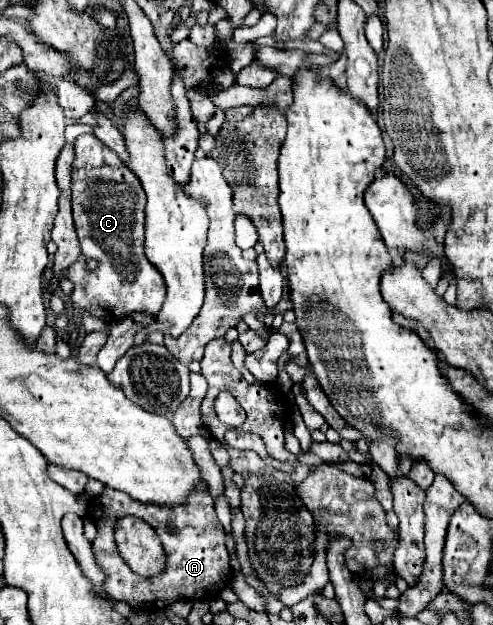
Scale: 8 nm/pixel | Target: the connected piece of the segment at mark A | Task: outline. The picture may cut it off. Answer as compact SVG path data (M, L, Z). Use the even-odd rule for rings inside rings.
M200 479L200 487L204 491L196 491L184 507L156 507L150 503L136 503L128 495L114 491L110 487L104 487L104 491L90 501L90 517L98 527L98 535L92 541L92 549L96 555L96 561L100 569L106 573L104 589L106 593L116 601L126 601L132 609L144 609L152 605L154 609L164 609L174 601L180 599L192 599L192 601L212 601L220 595L220 591L230 581L230 557L224 545L224 531L218 523L216 511L214 511L214 499L208 493L208 483ZM100 507L120 507L120 515L136 515L144 521L148 521L158 537L164 543L164 551L168 555L168 571L154 579L140 577L128 569L128 565L120 559L116 541L114 541L114 517L104 517Z

